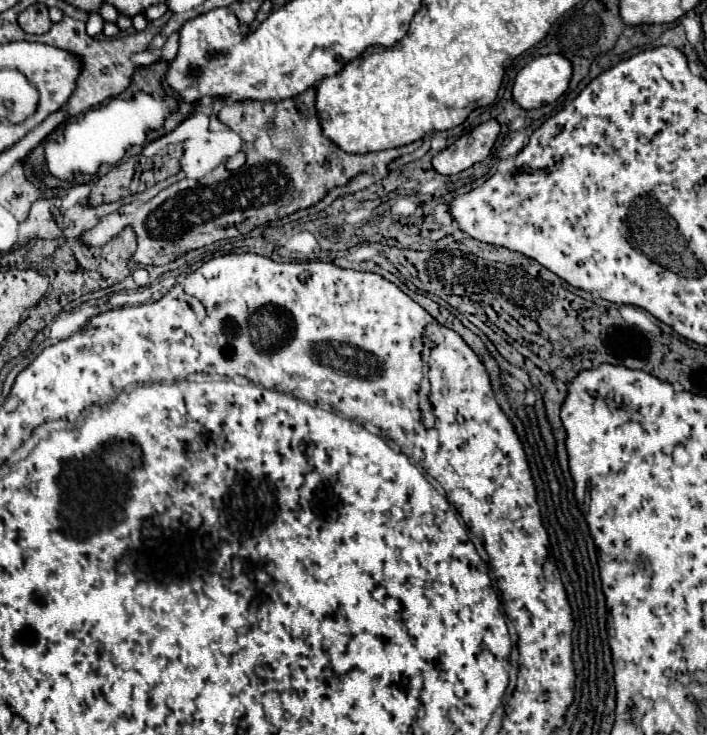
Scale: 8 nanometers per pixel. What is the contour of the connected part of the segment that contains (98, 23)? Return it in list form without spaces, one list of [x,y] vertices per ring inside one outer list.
[[[91,13],[89,15],[89,21],[87,21],[87,33],[91,35],[91,37],[97,37],[97,35],[101,35],[101,31],[103,31],[103,17],[99,15],[99,13]]]

